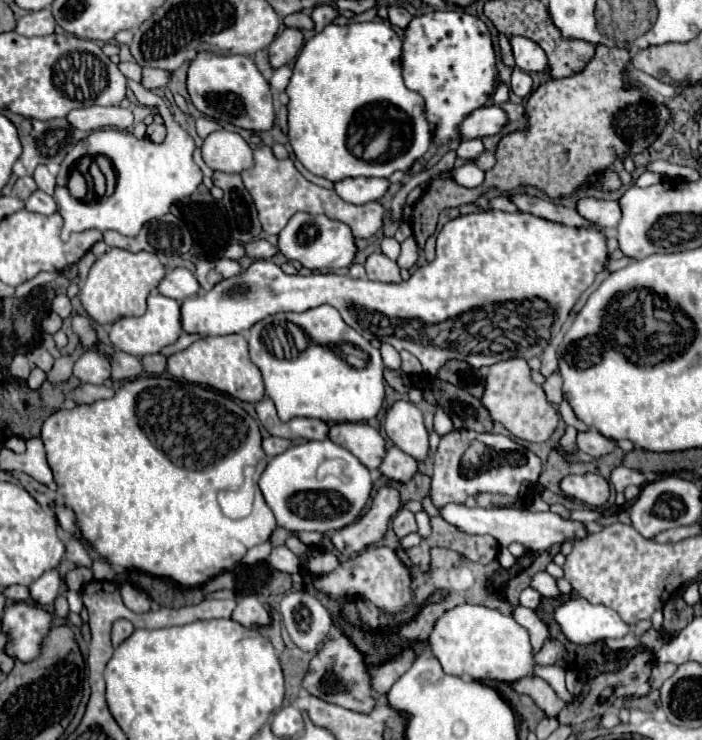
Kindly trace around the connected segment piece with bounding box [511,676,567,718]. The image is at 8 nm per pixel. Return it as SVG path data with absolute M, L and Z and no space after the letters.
M525 676L525 678L517 680L517 682L513 682L511 688L513 688L515 692L519 692L519 694L531 696L531 698L535 700L535 704L537 704L549 718L557 716L557 714L561 712L561 708L567 706L567 702L563 702L563 700L555 694L555 690L553 690L543 678L539 678L539 676Z

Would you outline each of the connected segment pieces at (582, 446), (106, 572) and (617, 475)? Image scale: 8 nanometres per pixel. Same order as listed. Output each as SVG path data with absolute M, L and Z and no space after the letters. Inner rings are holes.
M587 430L587 432L577 434L577 448L593 458L599 458L613 450L613 442L595 430Z
M95 560L93 562L93 576L95 576L95 580L113 580L115 572L111 570L111 566L107 562Z
M617 466L613 472L611 472L611 478L609 482L615 486L617 492L623 492L629 484L635 484L635 486L643 486L647 480L641 472L637 470L631 470L631 468L625 468L625 466Z

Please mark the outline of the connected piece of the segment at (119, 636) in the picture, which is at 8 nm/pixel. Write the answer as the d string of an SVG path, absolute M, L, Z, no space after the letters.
M117 620L113 624L113 646L117 648L125 638L129 638L133 634L133 624L129 620Z

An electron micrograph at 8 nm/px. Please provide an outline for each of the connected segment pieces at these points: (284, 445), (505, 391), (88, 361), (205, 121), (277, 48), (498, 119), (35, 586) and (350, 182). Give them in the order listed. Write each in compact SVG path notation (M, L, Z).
M269 436L269 438L263 440L263 450L265 450L265 454L267 454L269 458L273 458L273 456L285 452L289 446L291 446L291 440L285 440L285 438Z
M511 358L489 366L481 404L485 406L493 422L503 424L513 436L527 442L549 440L559 422L557 410L547 402L543 388L531 380L531 368L523 358Z
M85 352L73 366L73 376L87 384L103 384L109 376L109 360L97 352Z
M203 116L203 118L197 120L197 134L199 134L201 138L209 136L209 134L215 132L215 130L221 130L221 124L219 124L219 122L215 122L215 120L207 118L207 116Z
M285 28L281 34L277 34L277 38L271 42L271 46L267 50L271 68L279 68L279 66L295 60L303 42L305 42L303 32L297 28Z
M491 104L483 106L481 110L475 110L465 118L461 124L461 138L483 138L483 136L495 136L503 130L503 126L509 122L503 108Z
M49 570L31 584L31 598L39 606L49 606L49 604L53 604L55 596L59 594L59 588L61 588L59 572Z
M347 178L335 184L335 192L351 204L367 204L379 200L389 190L387 178Z

